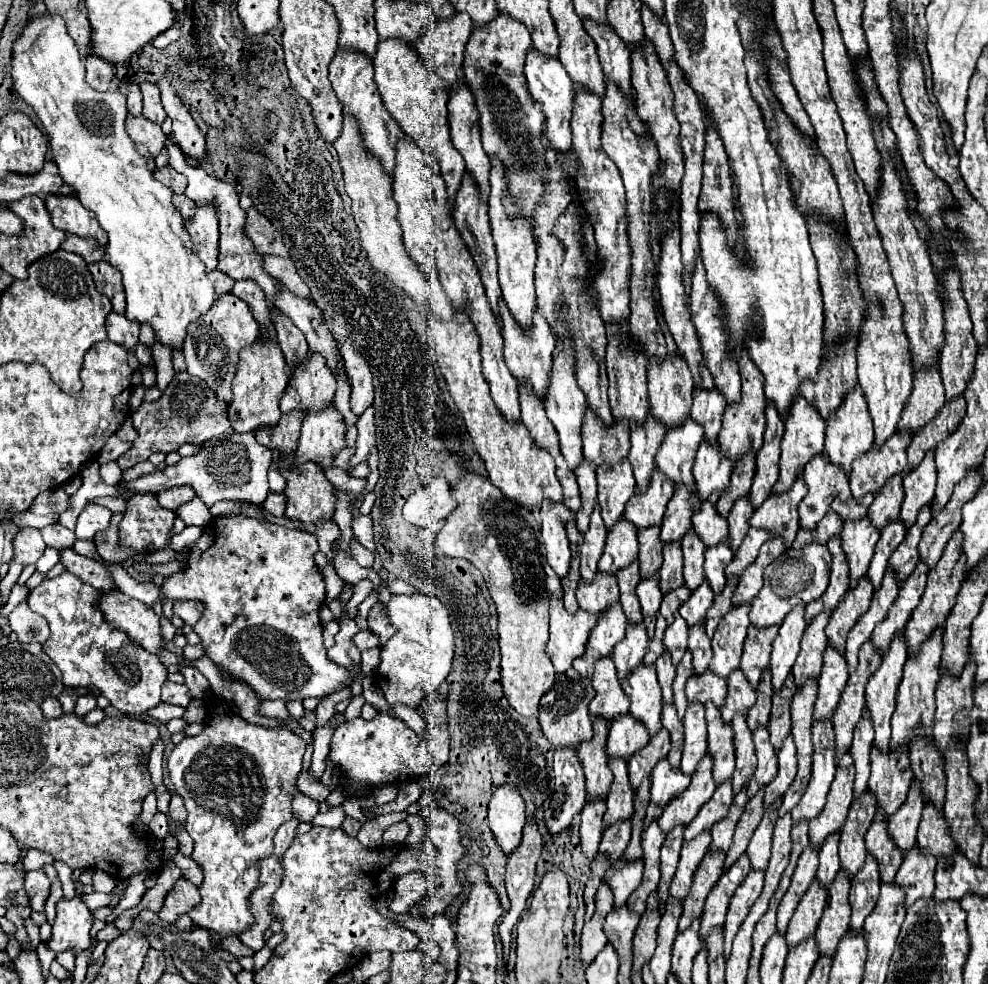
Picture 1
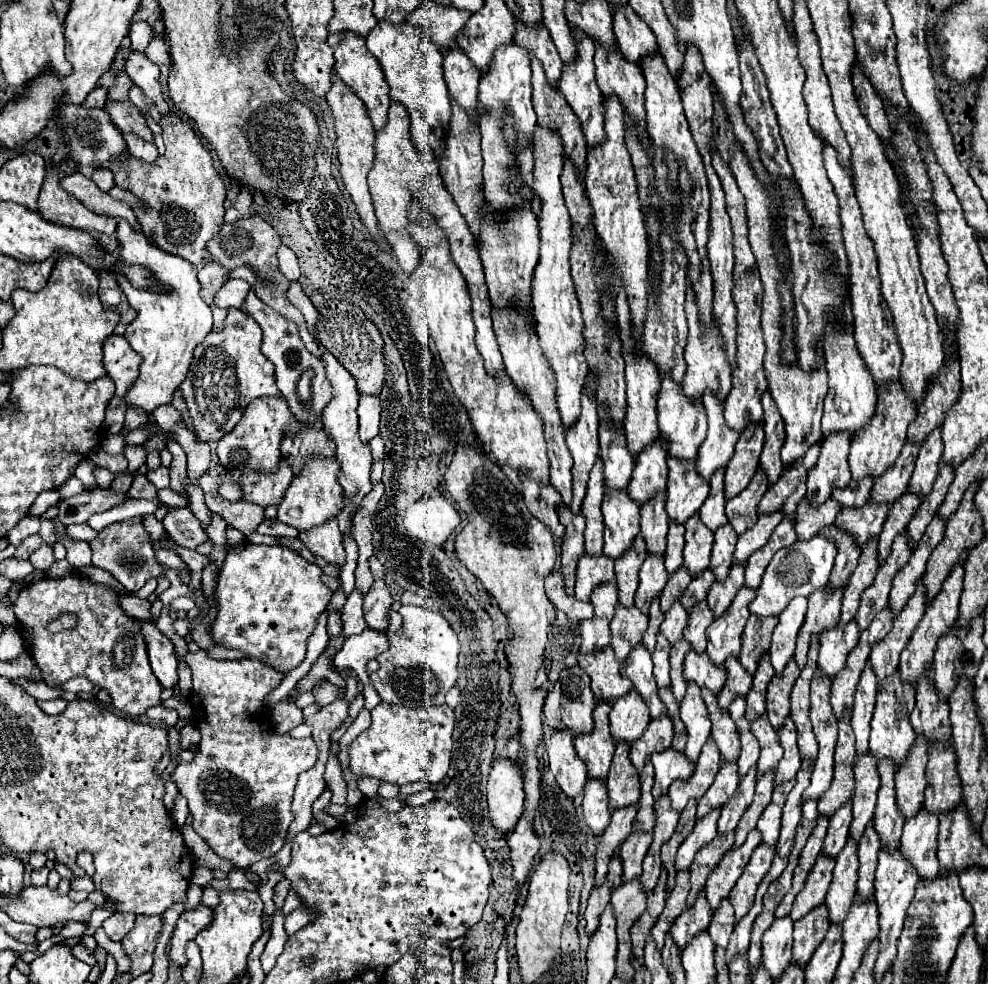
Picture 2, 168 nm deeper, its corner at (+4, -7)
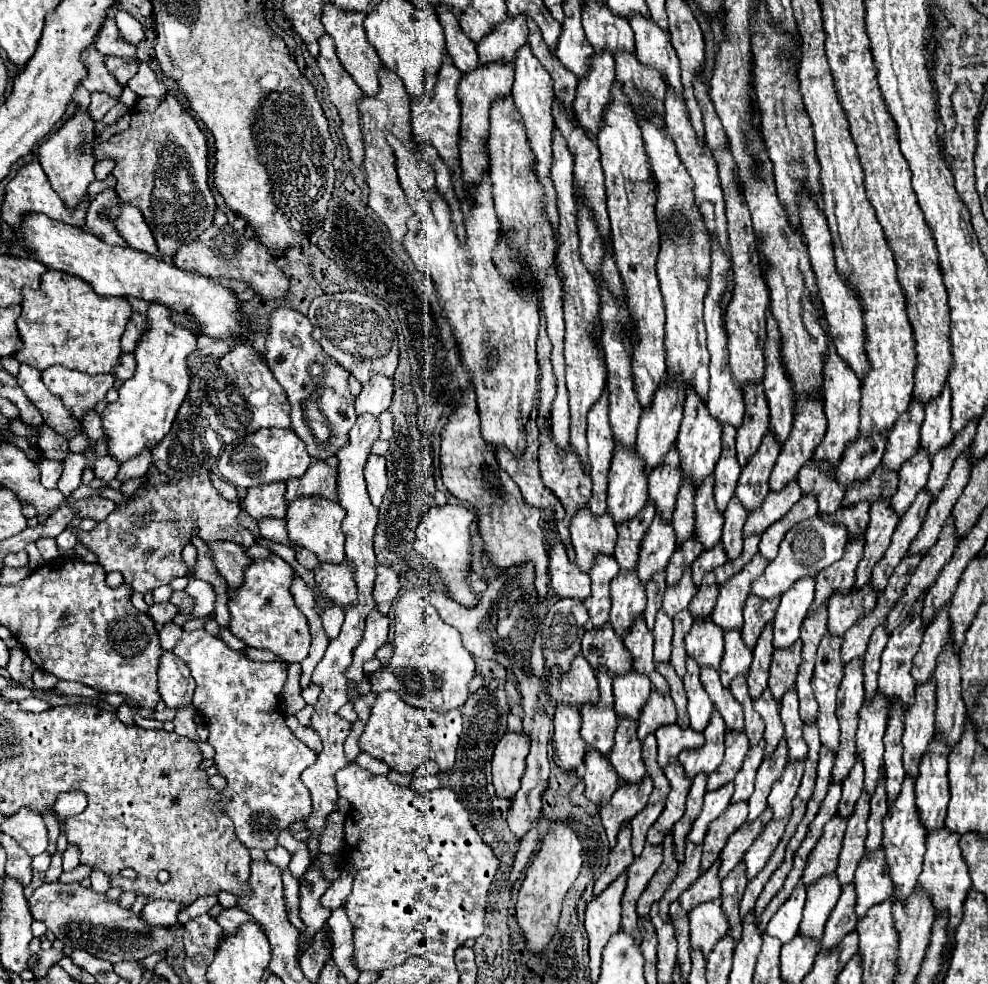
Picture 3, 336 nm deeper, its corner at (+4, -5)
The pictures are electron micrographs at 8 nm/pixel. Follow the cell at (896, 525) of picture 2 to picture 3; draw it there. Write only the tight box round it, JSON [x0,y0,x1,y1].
[891,448,931,516]

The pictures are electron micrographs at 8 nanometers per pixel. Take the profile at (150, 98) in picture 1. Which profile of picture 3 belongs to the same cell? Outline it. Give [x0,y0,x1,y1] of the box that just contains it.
[127,62,167,98]

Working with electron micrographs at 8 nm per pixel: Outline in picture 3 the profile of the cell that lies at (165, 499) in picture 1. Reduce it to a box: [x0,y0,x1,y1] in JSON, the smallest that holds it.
[207,542,251,598]

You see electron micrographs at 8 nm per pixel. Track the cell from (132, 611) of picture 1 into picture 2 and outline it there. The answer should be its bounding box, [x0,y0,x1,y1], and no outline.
[137,620,177,688]

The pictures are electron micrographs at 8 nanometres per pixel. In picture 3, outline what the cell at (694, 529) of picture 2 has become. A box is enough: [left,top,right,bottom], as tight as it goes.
[695,476,723,548]

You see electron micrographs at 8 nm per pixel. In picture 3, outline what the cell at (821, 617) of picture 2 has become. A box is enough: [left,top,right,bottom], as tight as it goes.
[809,534,863,614]

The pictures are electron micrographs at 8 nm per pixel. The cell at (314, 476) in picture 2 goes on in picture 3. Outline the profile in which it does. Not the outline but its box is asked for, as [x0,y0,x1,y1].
[287,498,345,562]

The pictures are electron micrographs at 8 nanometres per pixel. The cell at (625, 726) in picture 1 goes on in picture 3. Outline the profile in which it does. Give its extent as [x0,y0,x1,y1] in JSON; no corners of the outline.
[613,670,651,720]

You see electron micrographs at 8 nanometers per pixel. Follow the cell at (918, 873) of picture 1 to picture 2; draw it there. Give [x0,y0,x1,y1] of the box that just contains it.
[901,810,939,882]

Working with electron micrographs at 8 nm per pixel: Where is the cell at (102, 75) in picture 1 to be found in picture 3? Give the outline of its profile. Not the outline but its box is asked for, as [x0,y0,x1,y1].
[89,92,119,122]

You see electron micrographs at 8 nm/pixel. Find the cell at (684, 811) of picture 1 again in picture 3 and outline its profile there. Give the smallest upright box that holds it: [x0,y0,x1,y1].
[679,710,725,778]

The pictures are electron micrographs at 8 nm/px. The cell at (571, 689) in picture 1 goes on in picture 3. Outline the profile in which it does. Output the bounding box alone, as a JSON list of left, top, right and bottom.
[549,656,599,706]

